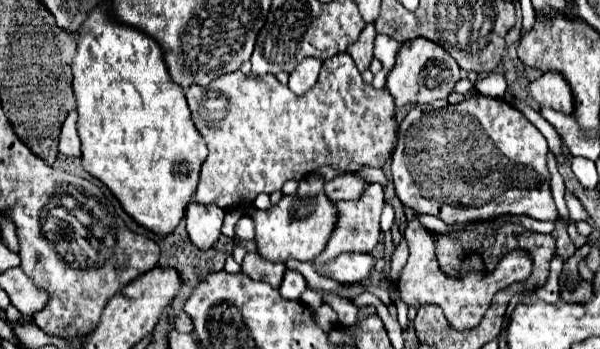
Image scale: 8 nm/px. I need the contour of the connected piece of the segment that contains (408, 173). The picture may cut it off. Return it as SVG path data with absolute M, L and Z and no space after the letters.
M477 93L455 107L449 105L437 111L411 109L397 131L397 145L391 155L391 173L395 193L405 207L435 215L445 223L465 223L507 213L529 215L537 221L559 219L549 189L551 175L547 171L547 139L521 111L503 99Z

